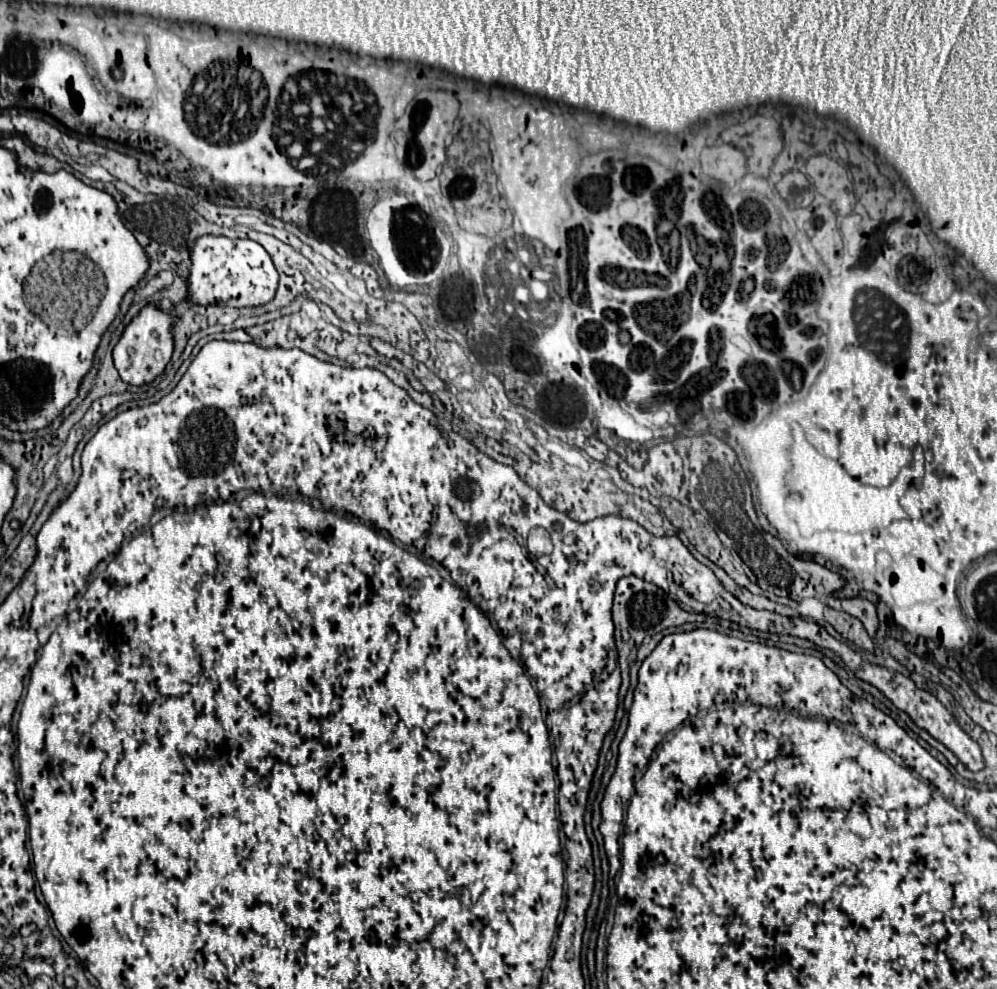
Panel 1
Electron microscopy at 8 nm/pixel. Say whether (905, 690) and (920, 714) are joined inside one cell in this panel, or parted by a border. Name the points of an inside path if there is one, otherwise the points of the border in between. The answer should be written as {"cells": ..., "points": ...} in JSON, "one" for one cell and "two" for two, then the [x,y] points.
{"cells":"one","points":[[916,715]]}

